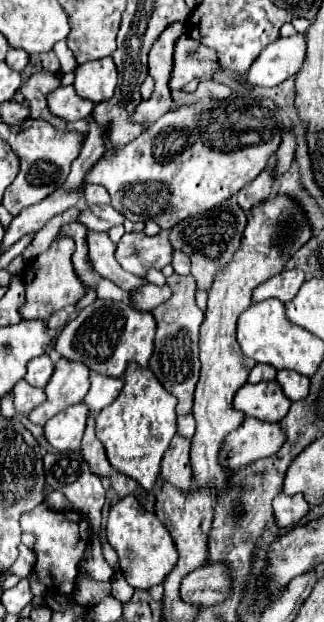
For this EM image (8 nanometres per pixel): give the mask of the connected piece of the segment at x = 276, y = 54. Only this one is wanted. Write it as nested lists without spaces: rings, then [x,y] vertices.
[[[294,34],[268,44],[258,60],[250,66],[248,82],[254,86],[277,86],[298,74],[306,56],[306,36]]]

